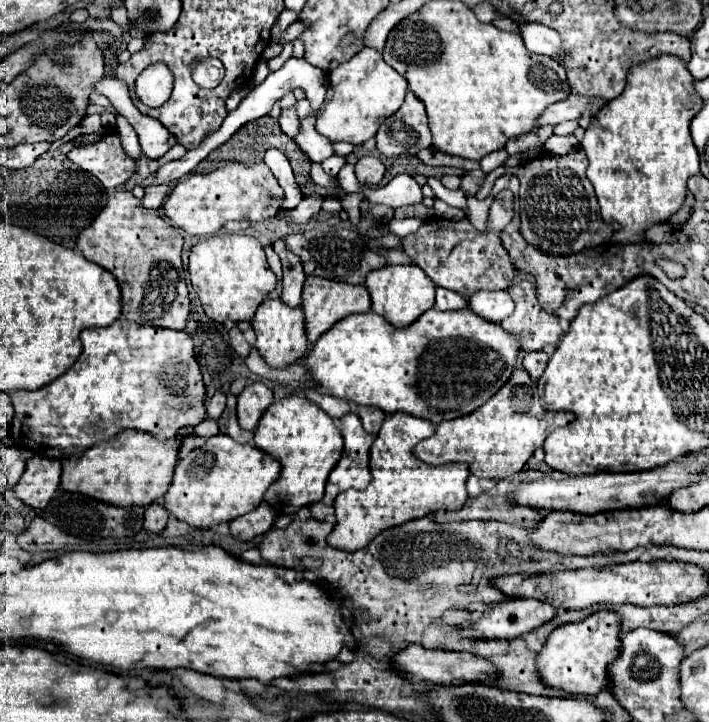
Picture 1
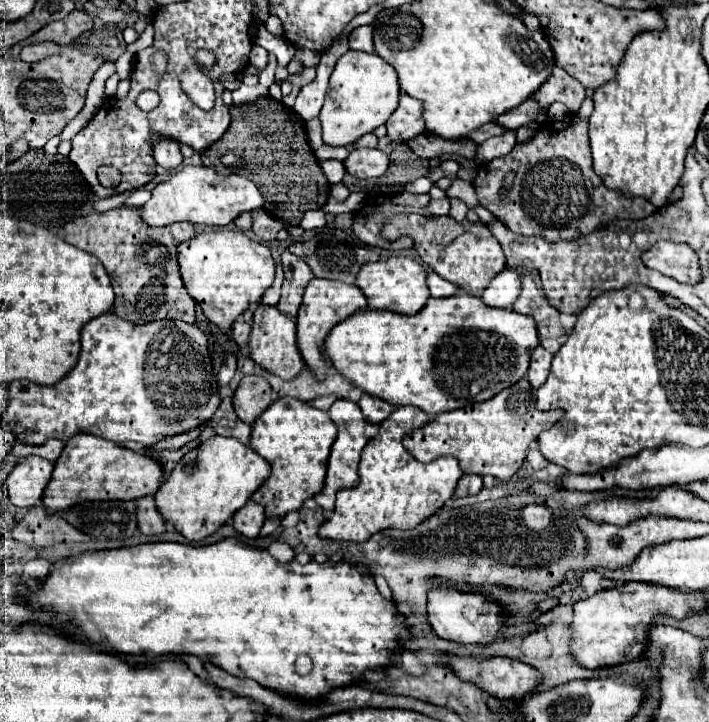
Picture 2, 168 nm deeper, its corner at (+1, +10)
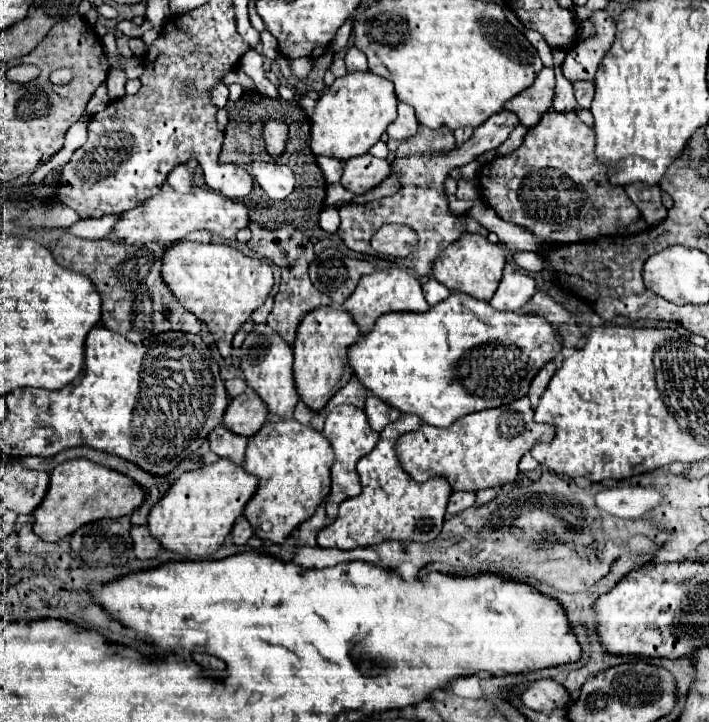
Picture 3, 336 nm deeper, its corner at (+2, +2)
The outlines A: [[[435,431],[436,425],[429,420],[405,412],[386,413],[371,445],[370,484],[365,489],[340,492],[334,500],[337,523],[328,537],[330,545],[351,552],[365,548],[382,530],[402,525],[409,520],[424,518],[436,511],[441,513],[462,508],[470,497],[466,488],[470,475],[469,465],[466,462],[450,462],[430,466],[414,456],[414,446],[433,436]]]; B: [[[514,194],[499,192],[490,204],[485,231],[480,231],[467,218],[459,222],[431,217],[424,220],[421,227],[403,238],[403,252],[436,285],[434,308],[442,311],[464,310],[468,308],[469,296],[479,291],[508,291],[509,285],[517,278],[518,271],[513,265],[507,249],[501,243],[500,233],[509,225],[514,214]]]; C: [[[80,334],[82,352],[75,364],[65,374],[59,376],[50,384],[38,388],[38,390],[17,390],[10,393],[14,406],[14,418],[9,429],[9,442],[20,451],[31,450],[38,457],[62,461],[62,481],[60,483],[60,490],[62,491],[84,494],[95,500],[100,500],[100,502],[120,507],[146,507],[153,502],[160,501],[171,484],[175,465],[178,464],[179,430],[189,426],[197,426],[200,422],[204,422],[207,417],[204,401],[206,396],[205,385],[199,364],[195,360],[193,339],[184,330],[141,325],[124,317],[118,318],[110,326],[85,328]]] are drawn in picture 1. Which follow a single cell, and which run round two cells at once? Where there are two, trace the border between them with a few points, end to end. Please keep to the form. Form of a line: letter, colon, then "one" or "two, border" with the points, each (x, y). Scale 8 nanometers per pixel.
A: one
B: two, border (436, 287), (452, 289), (467, 299)
C: two, border (177, 437), (161, 438), (146, 431), (125, 428), (62, 461)

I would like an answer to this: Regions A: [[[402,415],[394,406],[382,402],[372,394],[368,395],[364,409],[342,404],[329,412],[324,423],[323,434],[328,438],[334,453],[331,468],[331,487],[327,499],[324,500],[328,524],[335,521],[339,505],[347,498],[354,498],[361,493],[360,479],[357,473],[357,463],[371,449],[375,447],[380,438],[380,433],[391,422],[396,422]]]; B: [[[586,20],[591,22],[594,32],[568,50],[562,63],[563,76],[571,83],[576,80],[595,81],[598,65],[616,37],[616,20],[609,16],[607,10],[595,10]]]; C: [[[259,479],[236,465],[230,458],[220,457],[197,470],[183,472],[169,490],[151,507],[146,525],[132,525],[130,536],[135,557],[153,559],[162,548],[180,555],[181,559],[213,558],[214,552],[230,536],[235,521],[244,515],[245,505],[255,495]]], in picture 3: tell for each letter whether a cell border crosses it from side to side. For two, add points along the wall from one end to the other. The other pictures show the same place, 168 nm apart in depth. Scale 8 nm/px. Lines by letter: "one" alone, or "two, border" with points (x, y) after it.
A: two, border (364, 409), (368, 424), (380, 432)
B: one
C: two, border (146, 525), (148, 531), (162, 547)

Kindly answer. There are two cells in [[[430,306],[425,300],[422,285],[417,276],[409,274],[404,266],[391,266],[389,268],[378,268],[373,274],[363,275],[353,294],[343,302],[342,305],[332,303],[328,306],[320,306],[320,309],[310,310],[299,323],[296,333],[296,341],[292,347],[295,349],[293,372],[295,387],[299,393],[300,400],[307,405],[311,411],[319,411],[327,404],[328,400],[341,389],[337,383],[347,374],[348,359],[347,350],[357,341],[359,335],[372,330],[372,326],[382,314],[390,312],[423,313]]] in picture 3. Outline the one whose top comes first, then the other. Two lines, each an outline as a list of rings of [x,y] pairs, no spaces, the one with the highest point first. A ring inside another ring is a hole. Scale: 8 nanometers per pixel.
[[[402,265],[385,269],[378,268],[373,271],[373,274],[363,275],[357,288],[343,302],[342,307],[351,312],[355,322],[359,325],[359,331],[362,333],[371,331],[372,326],[382,314],[390,312],[423,313],[430,308],[417,276],[409,274]]]
[[[336,303],[310,310],[299,323],[296,341],[292,345],[295,349],[294,380],[300,400],[311,411],[321,410],[328,400],[341,389],[337,383],[347,374],[345,370],[348,366],[347,350],[357,341],[360,334],[362,332],[359,331],[359,325],[355,322],[351,312]]]

